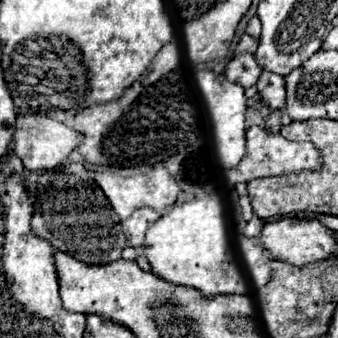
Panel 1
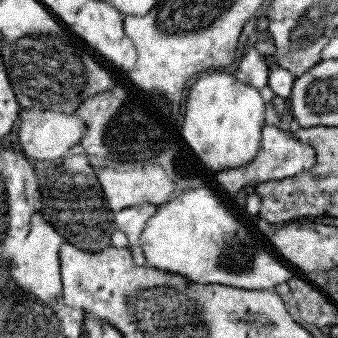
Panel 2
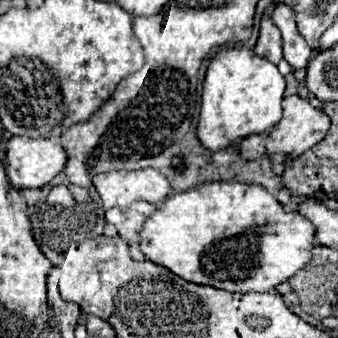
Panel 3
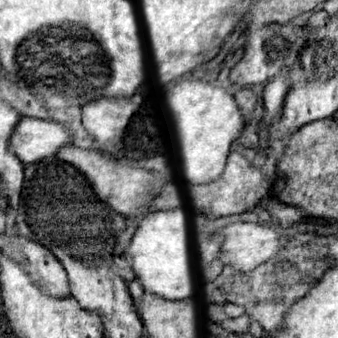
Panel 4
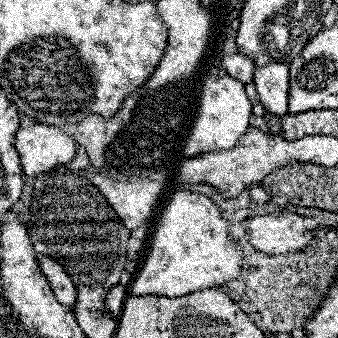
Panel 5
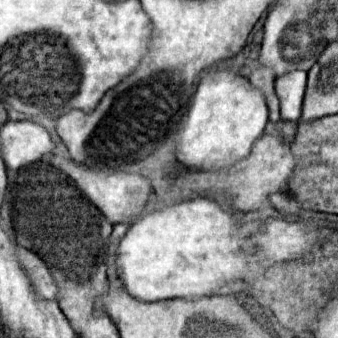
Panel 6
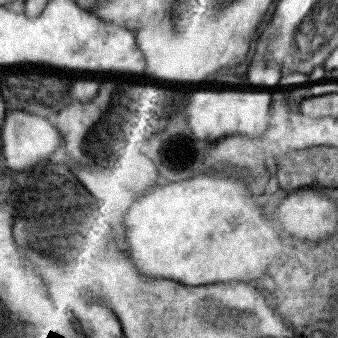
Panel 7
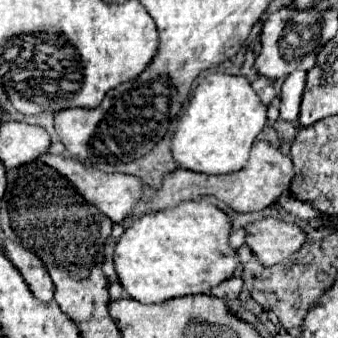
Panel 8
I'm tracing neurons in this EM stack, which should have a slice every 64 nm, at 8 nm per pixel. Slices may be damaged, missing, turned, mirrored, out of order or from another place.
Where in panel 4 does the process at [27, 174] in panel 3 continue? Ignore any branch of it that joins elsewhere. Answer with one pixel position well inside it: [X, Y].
[31, 140]

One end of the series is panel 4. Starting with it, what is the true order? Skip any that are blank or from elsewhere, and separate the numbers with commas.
4, 8, 6, 5, 7, 1, 2, 3

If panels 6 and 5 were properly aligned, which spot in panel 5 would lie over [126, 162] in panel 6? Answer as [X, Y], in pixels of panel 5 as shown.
[150, 169]

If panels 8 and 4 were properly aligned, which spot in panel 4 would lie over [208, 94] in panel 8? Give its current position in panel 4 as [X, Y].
[178, 99]

